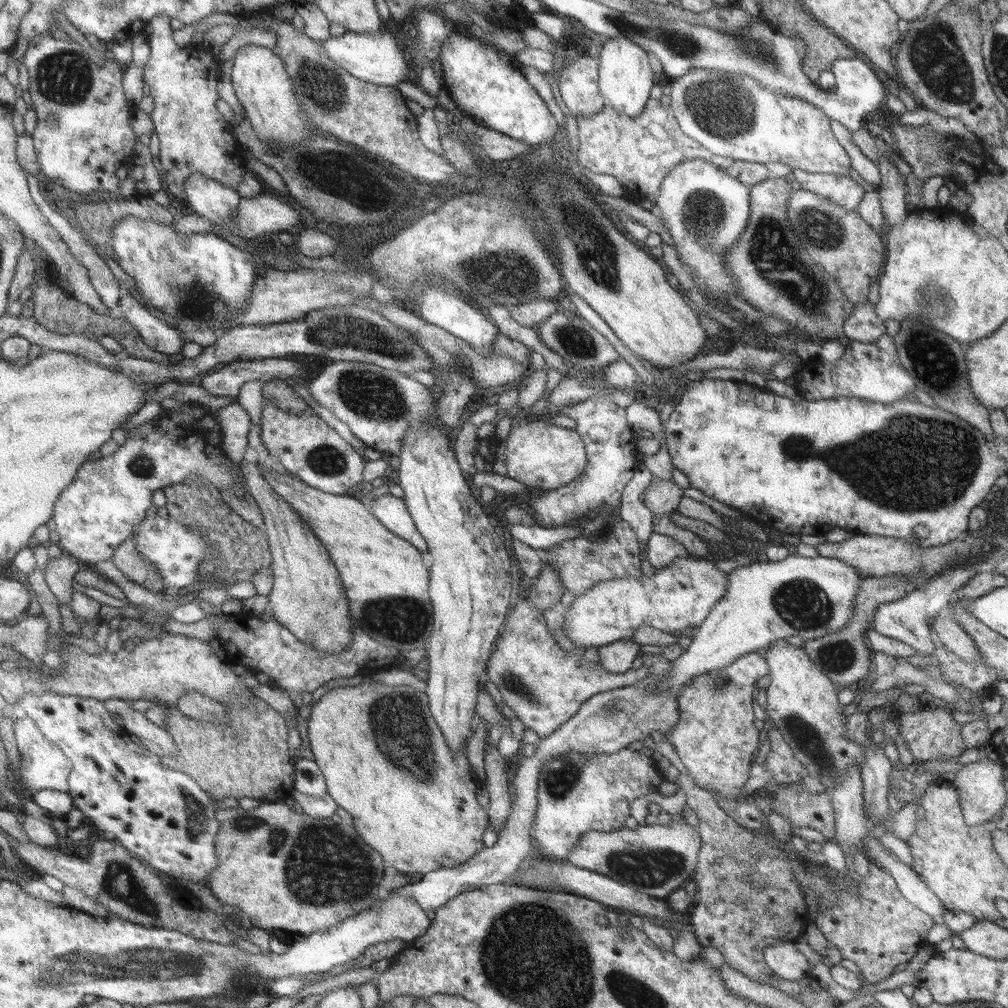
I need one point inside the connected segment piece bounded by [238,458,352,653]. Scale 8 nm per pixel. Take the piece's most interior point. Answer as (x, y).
(307, 598)

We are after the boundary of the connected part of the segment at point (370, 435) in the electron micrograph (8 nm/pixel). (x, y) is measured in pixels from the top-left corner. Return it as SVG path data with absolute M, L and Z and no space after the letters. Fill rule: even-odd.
M334 361L322 368L322 372L308 384L308 394L320 406L327 408L344 424L354 436L367 447L382 454L400 455L401 441L415 426L423 426L434 419L432 394L427 386L415 378L396 371L387 370L366 362Z

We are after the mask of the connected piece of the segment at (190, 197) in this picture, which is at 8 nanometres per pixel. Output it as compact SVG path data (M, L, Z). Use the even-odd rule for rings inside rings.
M194 172L184 179L184 192L188 202L185 208L188 211L196 211L212 223L225 228L232 227L230 219L234 211L238 211L238 203L241 202L237 189L210 179L200 172Z

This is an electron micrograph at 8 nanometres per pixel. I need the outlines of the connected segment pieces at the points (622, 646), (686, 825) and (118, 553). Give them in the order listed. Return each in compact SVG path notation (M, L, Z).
M633 638L618 640L598 648L599 662L606 668L606 672L624 674L633 668L633 663L643 650L643 647Z
M649 820L635 830L627 827L610 833L590 830L574 844L566 860L578 868L597 872L638 892L666 899L693 874L699 851L700 836L696 823L674 821L670 825L661 825Z
M135 533L126 538L112 556L116 568L130 581L140 584L150 592L163 592L165 586L152 564L136 550Z

